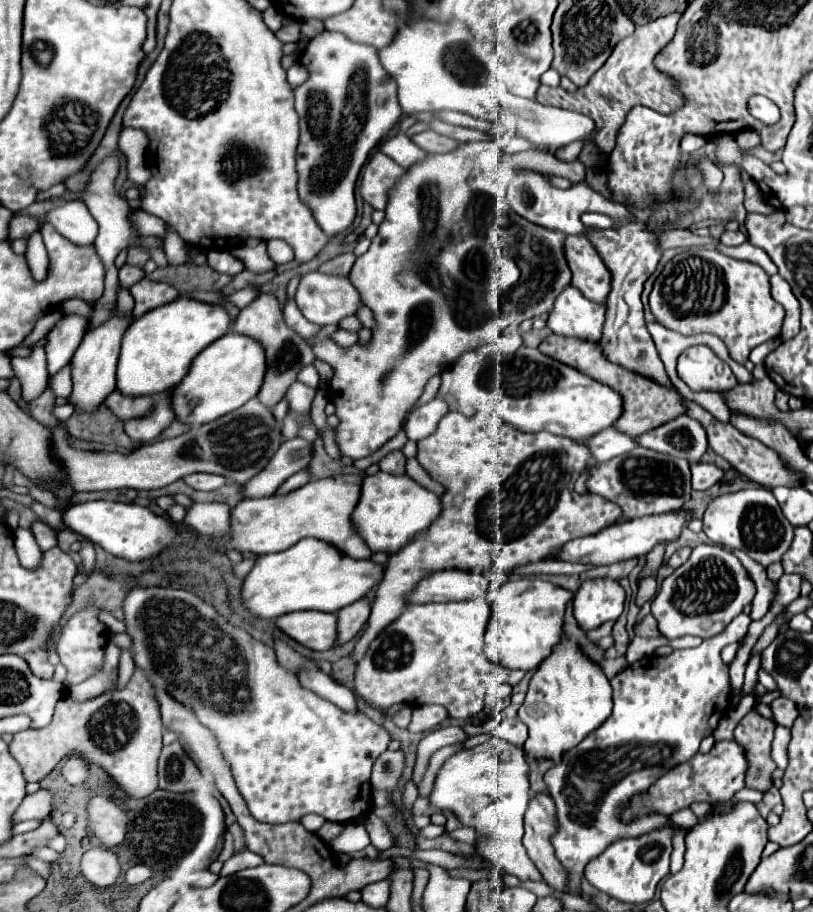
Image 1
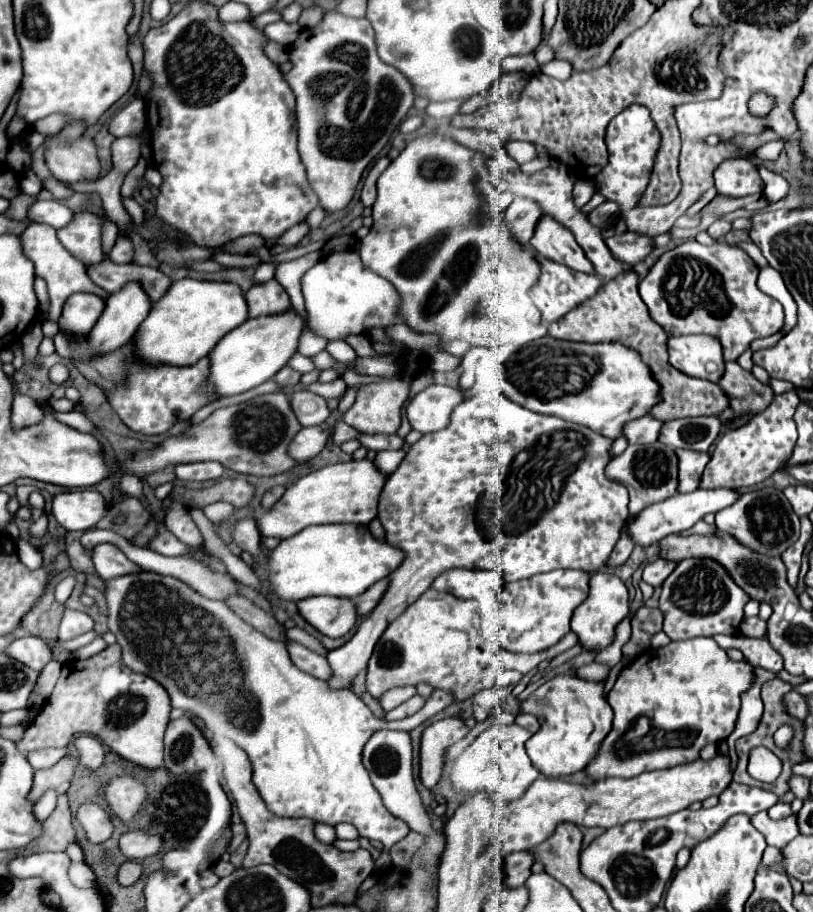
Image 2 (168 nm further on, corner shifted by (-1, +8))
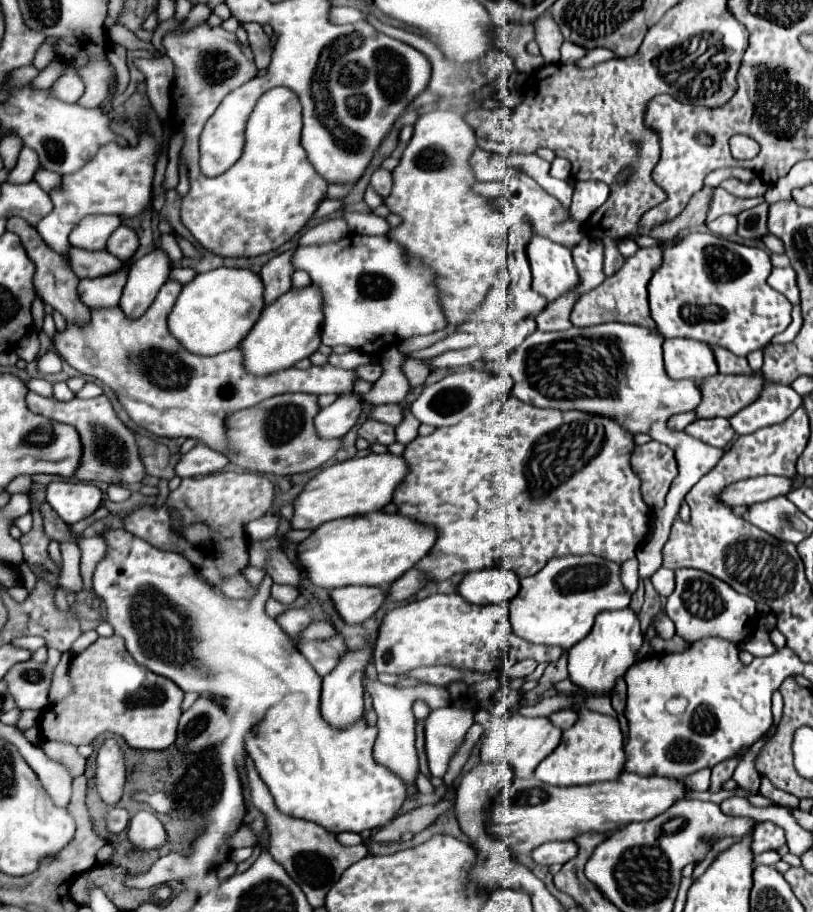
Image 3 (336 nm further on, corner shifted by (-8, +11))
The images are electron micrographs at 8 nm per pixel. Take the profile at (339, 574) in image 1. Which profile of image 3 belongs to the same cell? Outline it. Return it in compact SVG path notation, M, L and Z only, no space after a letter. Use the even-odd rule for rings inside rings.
M373 512L363 516L339 518L319 526L307 540L299 544L299 562L307 570L309 580L321 588L341 588L351 584L387 588L423 556L429 554L437 540L435 526L421 524L403 514Z

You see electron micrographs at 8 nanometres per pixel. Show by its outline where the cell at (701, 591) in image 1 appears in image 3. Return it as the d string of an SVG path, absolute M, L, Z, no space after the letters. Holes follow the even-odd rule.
M693 568L677 570L675 580L677 586L665 604L665 612L673 620L675 630L681 638L695 642L707 636L719 636L739 644L741 640L745 640L749 634L755 632L757 608L755 608L755 600L751 600L749 596L737 594L729 584L717 580L707 572Z

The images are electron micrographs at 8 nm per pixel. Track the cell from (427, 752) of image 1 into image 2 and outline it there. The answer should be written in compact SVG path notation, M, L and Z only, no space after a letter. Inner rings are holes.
M460 717L440 719L424 729L420 747L420 779L424 787L432 789L438 783L444 767L446 747L464 739L468 731L468 725Z

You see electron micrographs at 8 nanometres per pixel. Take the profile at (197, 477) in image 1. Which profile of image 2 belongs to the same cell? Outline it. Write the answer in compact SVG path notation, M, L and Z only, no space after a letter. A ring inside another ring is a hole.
M204 461L204 463L188 463L188 465L176 465L176 477L182 481L212 481L220 479L224 473L224 467L220 463Z

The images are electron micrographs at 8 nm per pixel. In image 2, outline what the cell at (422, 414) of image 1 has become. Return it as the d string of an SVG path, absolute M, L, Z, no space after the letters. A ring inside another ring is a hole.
M430 385L422 393L418 393L410 405L406 407L408 421L412 429L420 433L440 431L448 425L452 409L464 399L460 389L446 385Z

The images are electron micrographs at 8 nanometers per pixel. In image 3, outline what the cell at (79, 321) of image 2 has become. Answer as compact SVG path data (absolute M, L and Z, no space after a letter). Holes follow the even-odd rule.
M131 260L123 262L123 272L113 272L111 276L85 278L79 282L79 296L89 308L111 308L119 304L123 286L127 282L127 272Z

